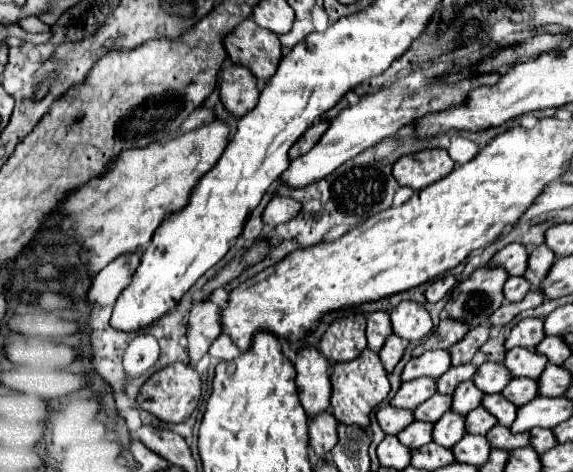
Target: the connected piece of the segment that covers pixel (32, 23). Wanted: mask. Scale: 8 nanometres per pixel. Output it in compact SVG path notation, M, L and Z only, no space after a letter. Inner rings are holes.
M30 16L19 20L19 25L28 33L43 33L47 32L47 25L42 23L36 17Z

